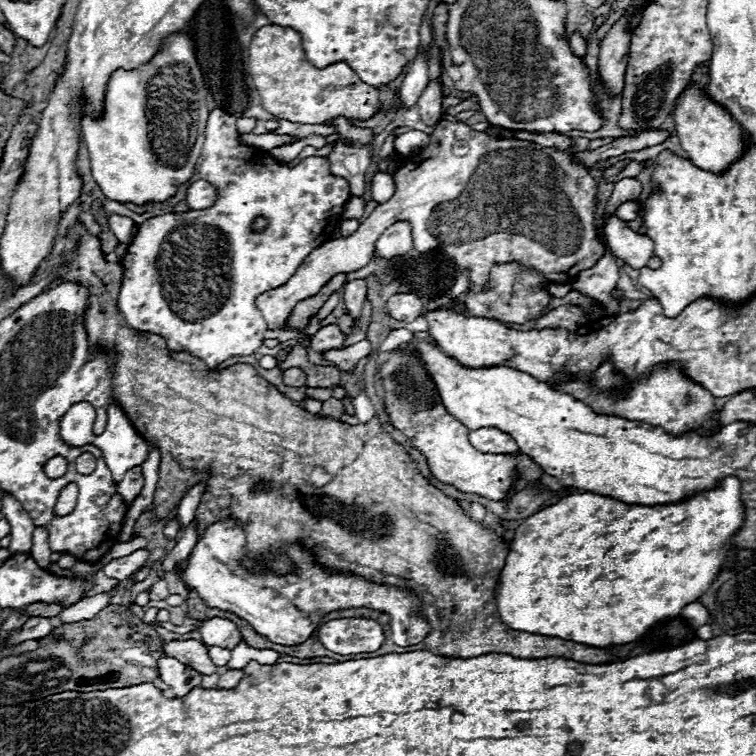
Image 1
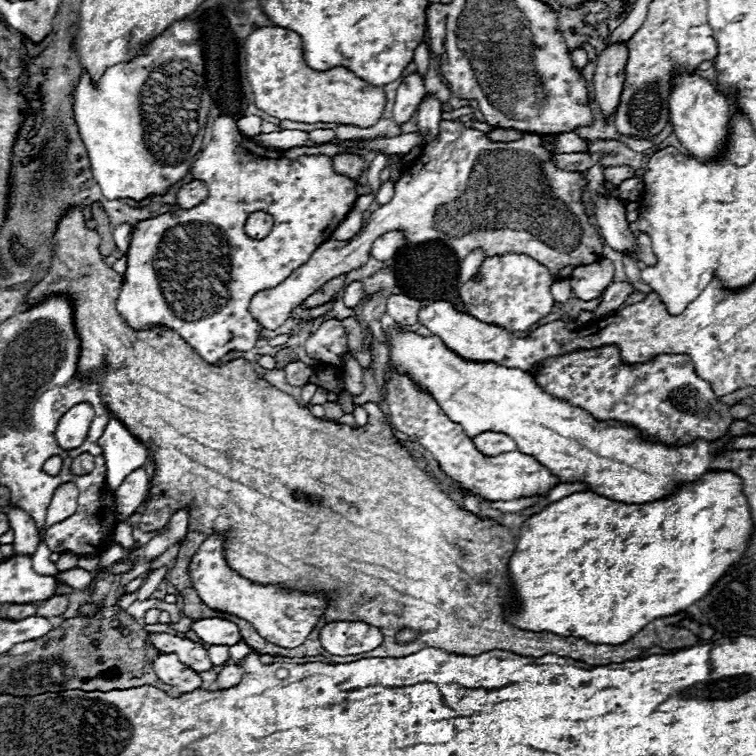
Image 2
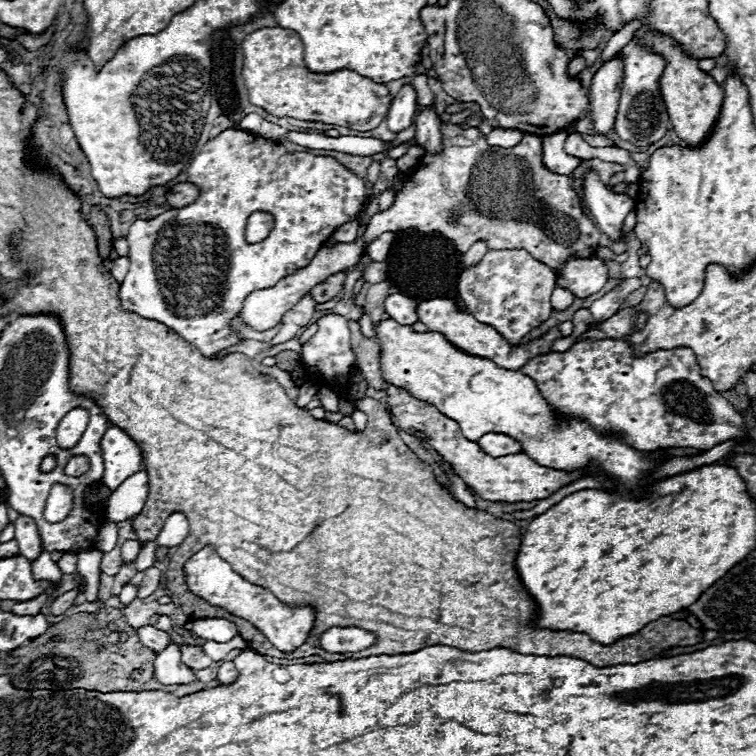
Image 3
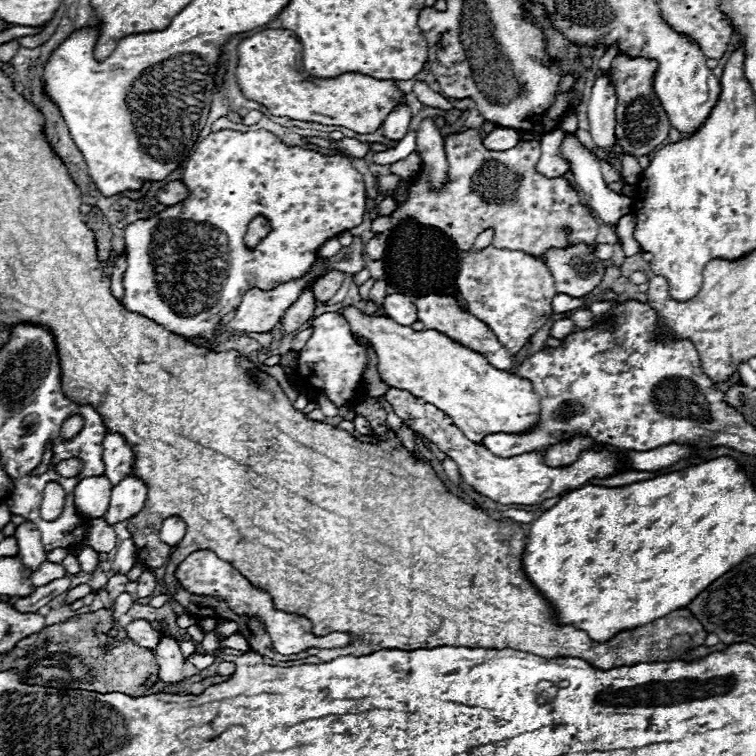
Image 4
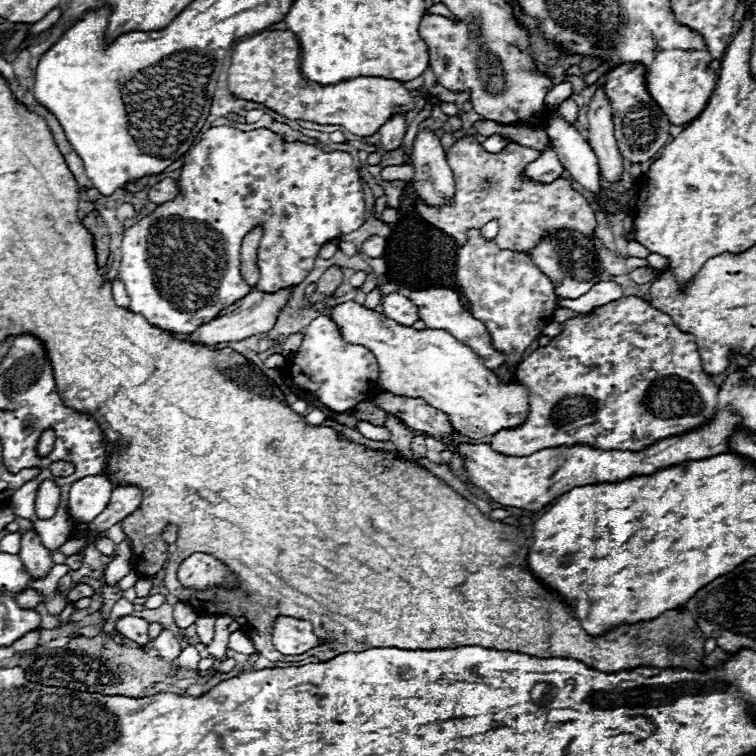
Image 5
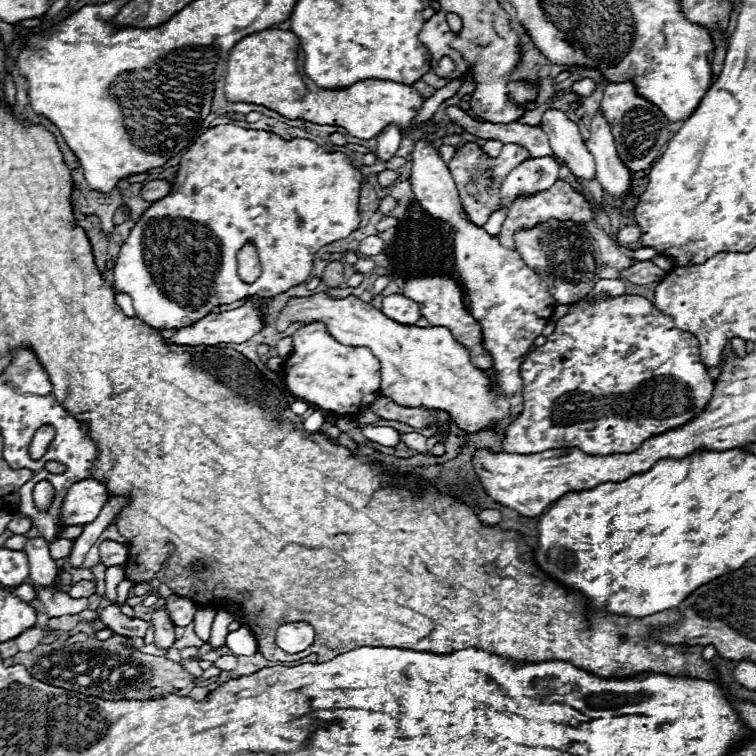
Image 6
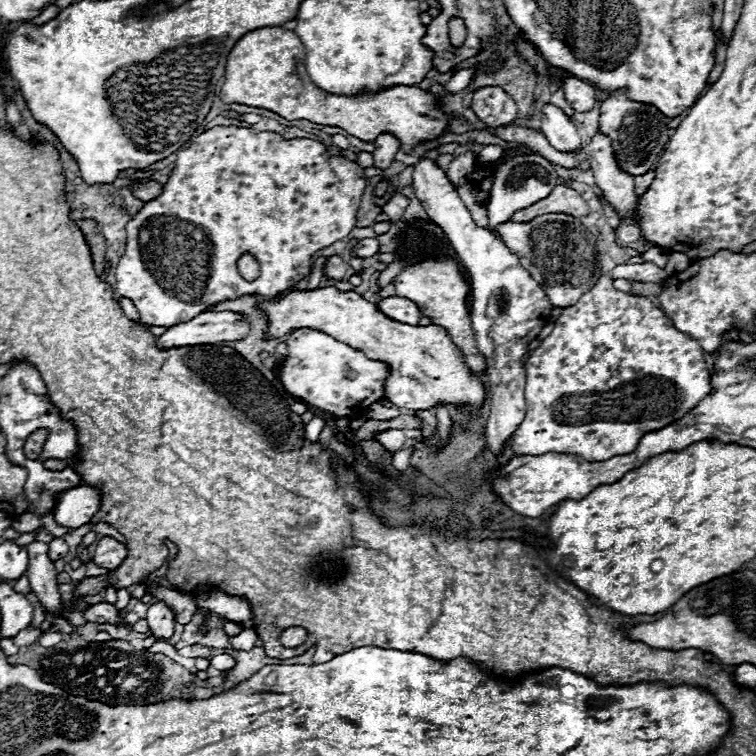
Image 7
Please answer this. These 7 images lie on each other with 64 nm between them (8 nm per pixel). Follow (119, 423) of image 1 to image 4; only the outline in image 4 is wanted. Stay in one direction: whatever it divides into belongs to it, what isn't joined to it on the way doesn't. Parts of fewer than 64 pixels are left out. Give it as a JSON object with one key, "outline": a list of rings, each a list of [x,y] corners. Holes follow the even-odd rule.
{"outline":[[[108,432],[104,436],[102,446],[104,446],[104,464],[106,464],[104,476],[110,480],[112,486],[116,486],[116,482],[122,482],[126,476],[132,474],[132,464],[134,464],[132,446],[118,432]]]}

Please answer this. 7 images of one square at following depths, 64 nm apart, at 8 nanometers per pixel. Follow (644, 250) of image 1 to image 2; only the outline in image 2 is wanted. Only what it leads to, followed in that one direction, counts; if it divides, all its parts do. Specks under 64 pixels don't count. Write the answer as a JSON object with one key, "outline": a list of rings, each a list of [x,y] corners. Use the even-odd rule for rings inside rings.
{"outline":[[[614,196],[598,198],[596,200],[598,232],[610,248],[636,256],[638,244],[636,244],[636,238],[634,238],[628,222],[626,222],[624,206],[626,206],[626,202],[616,200]]]}

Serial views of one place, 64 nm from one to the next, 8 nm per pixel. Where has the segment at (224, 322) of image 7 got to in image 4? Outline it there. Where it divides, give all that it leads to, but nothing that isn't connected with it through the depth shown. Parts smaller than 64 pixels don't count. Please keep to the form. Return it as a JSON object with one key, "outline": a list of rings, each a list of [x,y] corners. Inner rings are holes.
{"outline":[[[316,258],[314,266],[308,270],[308,274],[304,274],[302,278],[296,278],[292,282],[284,282],[284,284],[276,286],[274,290],[260,290],[260,288],[248,290],[242,298],[242,304],[236,308],[236,314],[230,320],[230,324],[220,324],[220,332],[228,332],[230,336],[234,336],[236,332],[270,332],[280,322],[282,314],[298,300],[298,296],[304,292],[304,288],[310,286],[312,282],[316,282],[326,272],[330,272],[322,260],[324,258]]]}

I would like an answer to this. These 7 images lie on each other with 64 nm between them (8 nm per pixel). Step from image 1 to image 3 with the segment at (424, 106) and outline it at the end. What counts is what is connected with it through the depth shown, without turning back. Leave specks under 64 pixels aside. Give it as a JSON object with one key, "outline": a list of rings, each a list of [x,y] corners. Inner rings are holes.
{"outline":[[[428,106],[416,116],[416,144],[422,146],[426,152],[440,152],[442,150],[442,134],[440,134],[440,118],[434,106]]]}

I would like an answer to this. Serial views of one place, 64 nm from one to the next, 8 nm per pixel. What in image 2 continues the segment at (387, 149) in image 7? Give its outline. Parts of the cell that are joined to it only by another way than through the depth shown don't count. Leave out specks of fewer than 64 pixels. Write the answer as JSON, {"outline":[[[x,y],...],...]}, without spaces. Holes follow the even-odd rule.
{"outline":[[[418,72],[408,74],[408,76],[404,78],[404,82],[400,84],[398,94],[396,94],[394,112],[392,112],[394,122],[396,122],[396,124],[408,122],[408,120],[414,116],[414,112],[416,112],[420,100],[424,98],[424,94],[426,94],[424,78],[422,78]]]}

